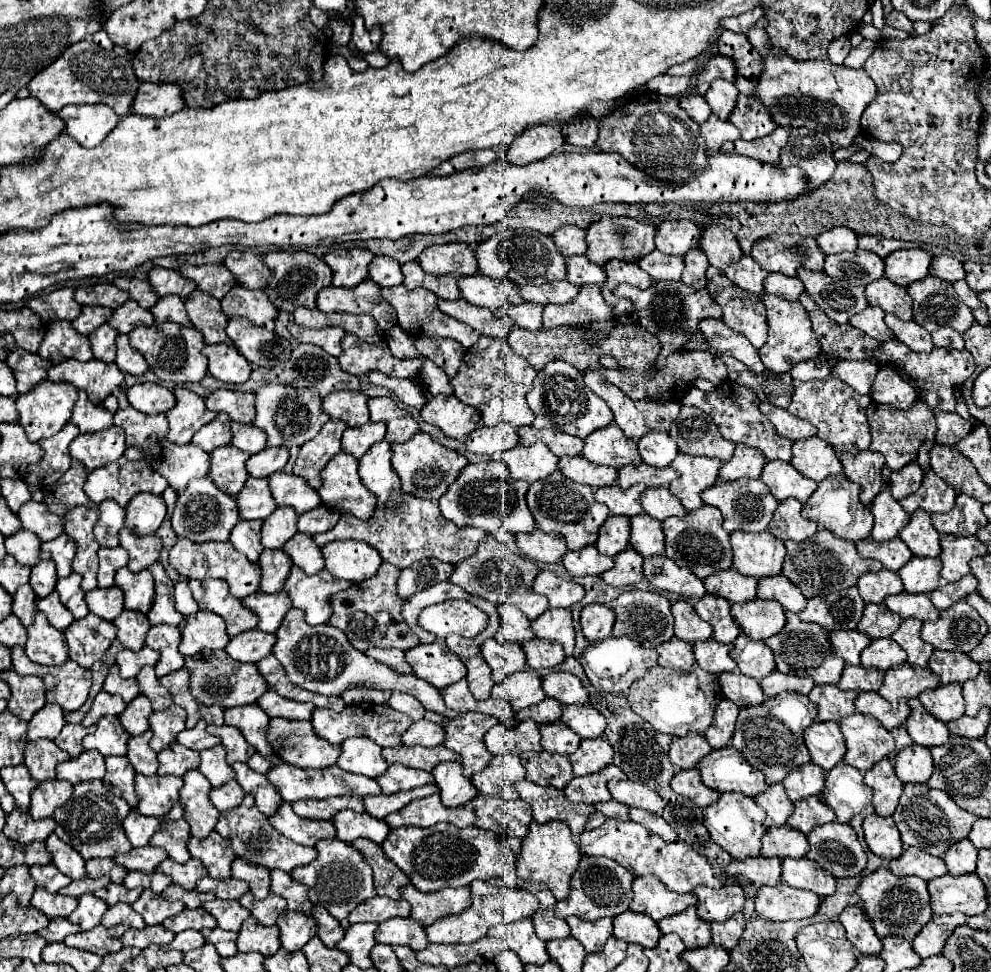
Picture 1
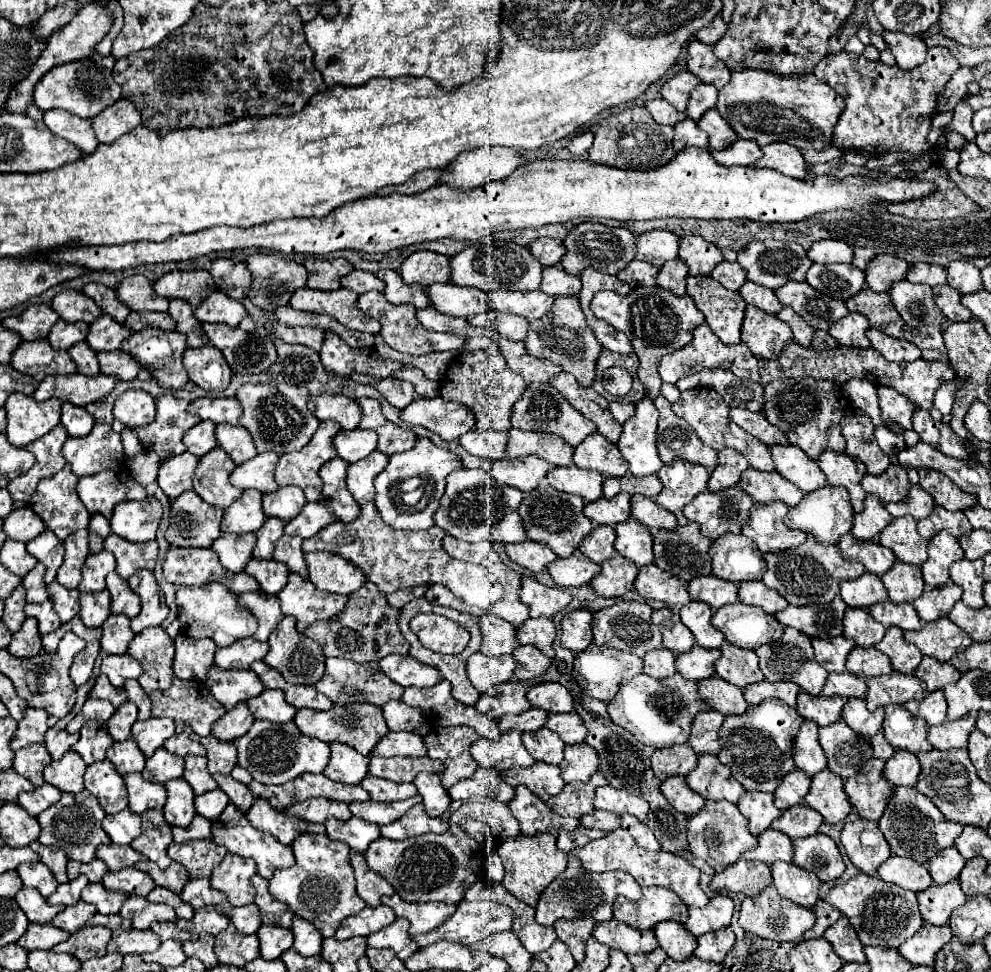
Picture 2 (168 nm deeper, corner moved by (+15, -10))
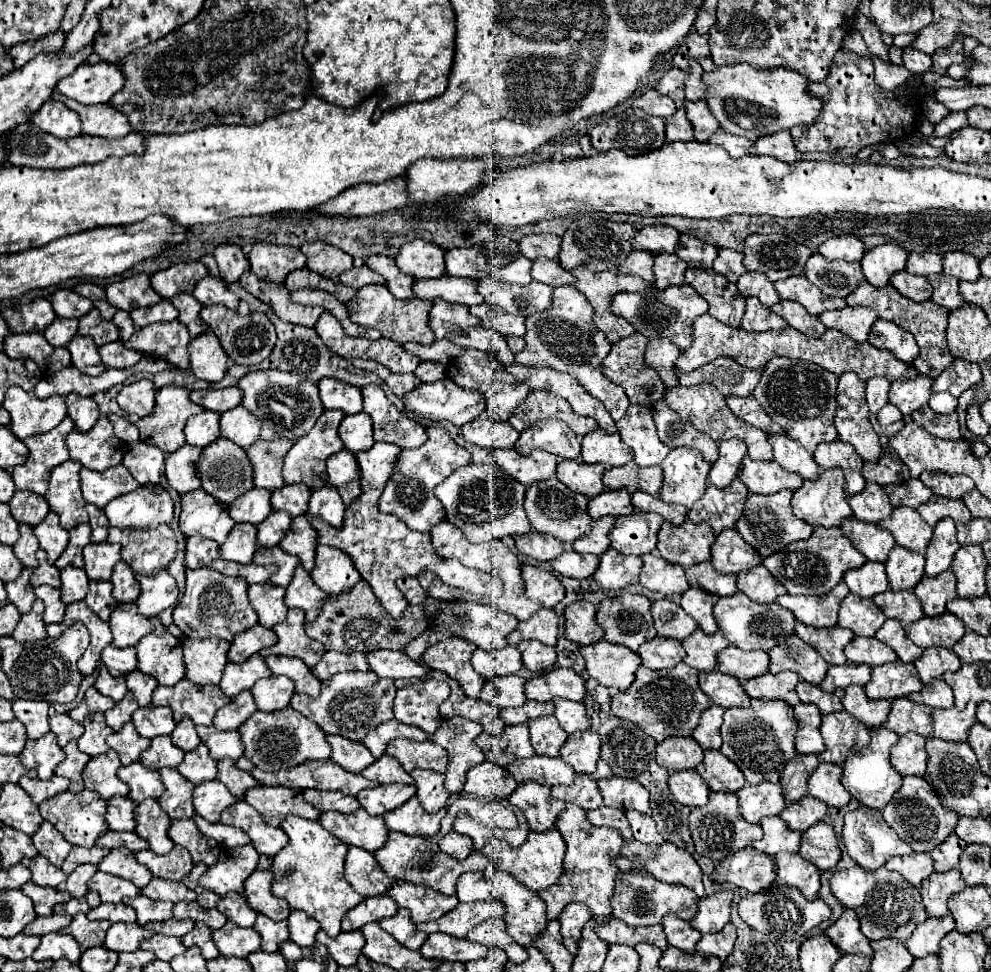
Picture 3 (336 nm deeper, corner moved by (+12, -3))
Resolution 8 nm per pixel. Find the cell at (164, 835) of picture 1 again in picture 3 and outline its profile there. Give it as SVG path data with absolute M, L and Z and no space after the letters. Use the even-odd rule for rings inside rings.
M153 798L143 800L135 808L135 832L143 836L157 854L167 854L173 848L173 842L167 836L169 822L167 812L163 812L159 802Z

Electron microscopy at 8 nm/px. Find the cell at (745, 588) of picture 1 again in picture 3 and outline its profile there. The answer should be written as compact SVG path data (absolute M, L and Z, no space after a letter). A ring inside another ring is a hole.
M701 562L685 568L685 578L691 586L703 588L715 596L731 596L737 592L737 576L735 574L719 574L711 562Z

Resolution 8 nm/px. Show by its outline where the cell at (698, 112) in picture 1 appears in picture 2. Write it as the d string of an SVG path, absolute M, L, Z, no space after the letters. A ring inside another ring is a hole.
M666 99L648 101L644 107L650 111L650 115L656 119L658 125L672 125L674 127L676 123L680 123L680 121L684 121L688 117L686 111L678 111Z

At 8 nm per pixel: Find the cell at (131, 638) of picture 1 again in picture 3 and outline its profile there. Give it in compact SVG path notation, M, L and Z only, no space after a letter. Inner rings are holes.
M119 604L111 618L109 618L109 626L113 632L113 646L115 648L127 648L127 646L137 646L137 642L153 632L153 624L151 618L139 614L137 604Z

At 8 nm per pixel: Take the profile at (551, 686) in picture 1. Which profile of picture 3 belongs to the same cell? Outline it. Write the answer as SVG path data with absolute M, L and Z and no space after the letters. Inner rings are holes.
M557 668L527 680L525 696L537 702L549 702L557 696L581 702L585 696L585 680L571 668Z

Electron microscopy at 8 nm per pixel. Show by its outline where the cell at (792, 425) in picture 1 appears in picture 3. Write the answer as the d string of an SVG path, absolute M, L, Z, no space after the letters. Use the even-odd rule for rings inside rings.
M727 396L727 404L733 410L737 418L741 418L747 424L753 424L755 428L761 428L765 434L783 434L783 428L775 424L767 412L757 404L753 396L741 398L741 396Z

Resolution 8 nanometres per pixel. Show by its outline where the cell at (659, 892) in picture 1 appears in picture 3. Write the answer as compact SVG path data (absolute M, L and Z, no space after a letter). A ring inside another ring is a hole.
M619 870L615 888L613 888L613 896L611 896L613 918L619 918L629 926L661 924L661 918L665 914L675 914L681 920L691 920L697 914L697 902L699 902L699 896L695 892L691 892L689 888L663 884L643 870L633 870L633 872Z

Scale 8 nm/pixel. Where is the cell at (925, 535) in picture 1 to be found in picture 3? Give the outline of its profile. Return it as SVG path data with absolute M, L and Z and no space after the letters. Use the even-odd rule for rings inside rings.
M907 506L893 508L891 516L881 520L879 526L889 530L899 546L921 552L921 554L925 552L933 534L933 528L927 522L923 522L919 512Z

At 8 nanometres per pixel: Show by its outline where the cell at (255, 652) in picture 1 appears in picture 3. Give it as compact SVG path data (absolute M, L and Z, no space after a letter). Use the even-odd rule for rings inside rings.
M255 624L255 628L235 636L229 648L229 662L243 662L257 654L259 650L273 646L277 642L277 634L271 628Z

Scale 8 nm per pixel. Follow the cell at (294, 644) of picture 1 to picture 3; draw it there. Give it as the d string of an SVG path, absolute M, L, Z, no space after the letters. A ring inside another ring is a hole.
M291 608L287 612L287 618L281 624L277 624L273 630L279 636L279 642L275 646L271 646L271 648L263 648L259 652L263 658L271 656L271 654L297 656L309 668L313 668L321 660L325 648L323 648L323 644L311 640L305 634L305 614L303 614L303 610Z

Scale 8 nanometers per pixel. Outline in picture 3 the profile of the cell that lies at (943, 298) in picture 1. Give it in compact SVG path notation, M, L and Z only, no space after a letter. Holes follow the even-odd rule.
M907 270L895 272L891 276L891 284L899 290L899 294L903 294L905 298L909 298L913 302L925 302L925 300L931 298L931 292L933 292L933 288L931 288L927 278L913 276Z

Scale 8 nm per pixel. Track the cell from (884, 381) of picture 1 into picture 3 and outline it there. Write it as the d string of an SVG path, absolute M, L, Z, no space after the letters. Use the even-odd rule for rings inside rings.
M917 374L917 380L897 380L891 384L891 404L895 404L901 414L911 414L925 406L931 396L933 378Z

